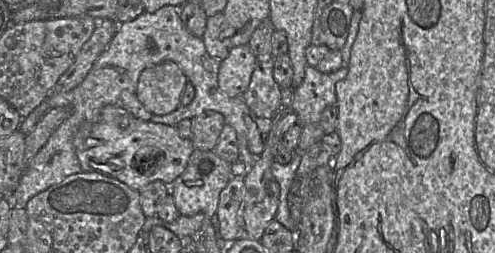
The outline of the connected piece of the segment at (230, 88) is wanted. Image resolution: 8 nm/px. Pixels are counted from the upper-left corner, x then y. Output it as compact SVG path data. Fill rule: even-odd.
M248 45L229 49L227 57L220 62L218 72L219 88L229 97L242 97L247 90L256 66L256 57Z

